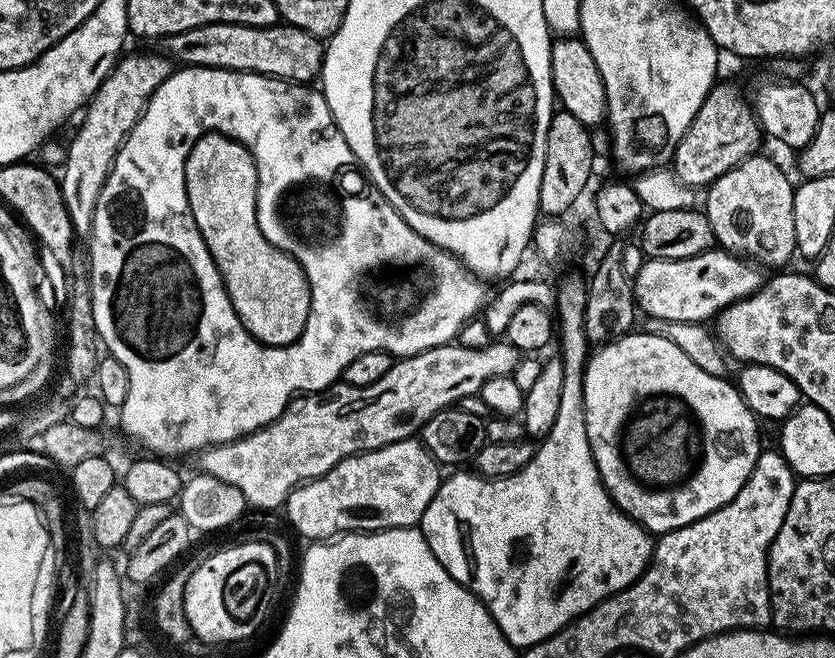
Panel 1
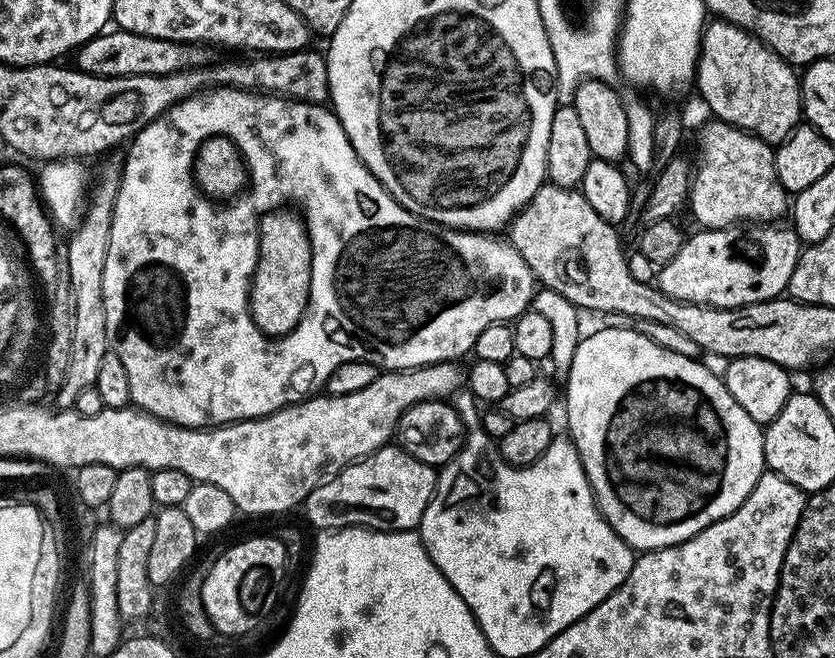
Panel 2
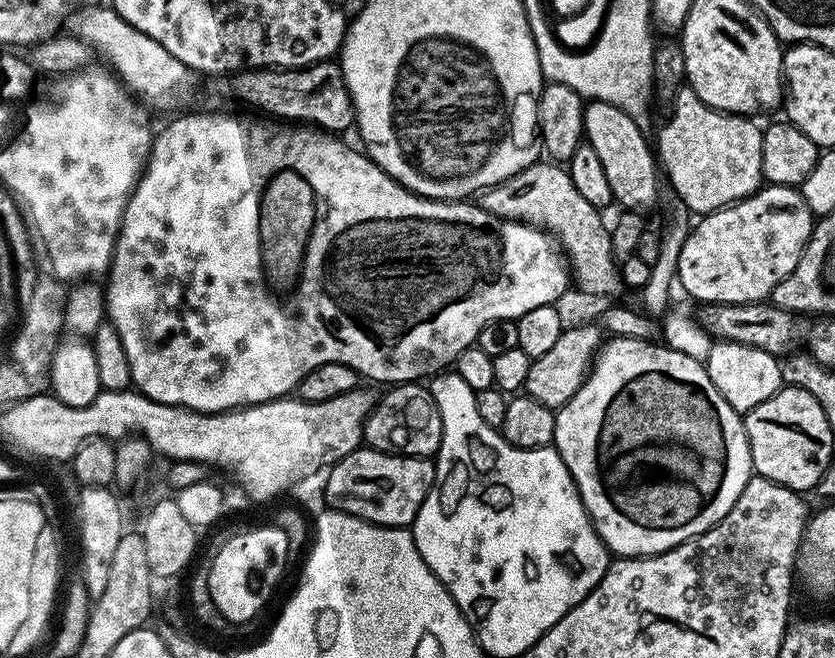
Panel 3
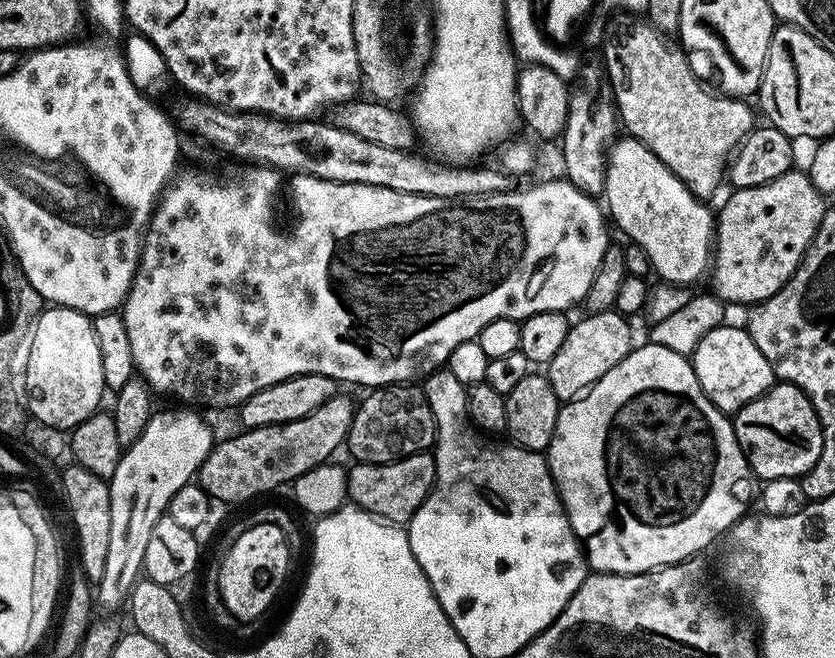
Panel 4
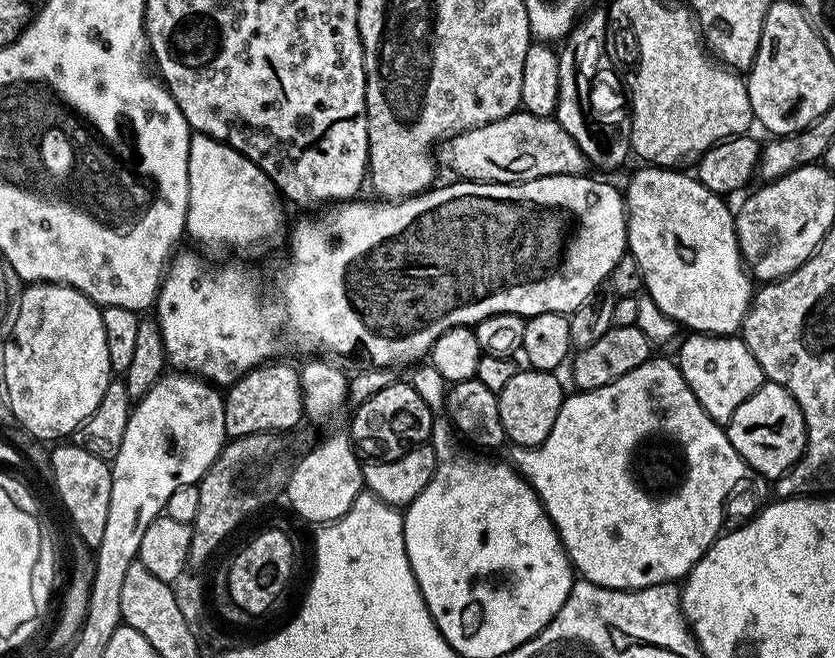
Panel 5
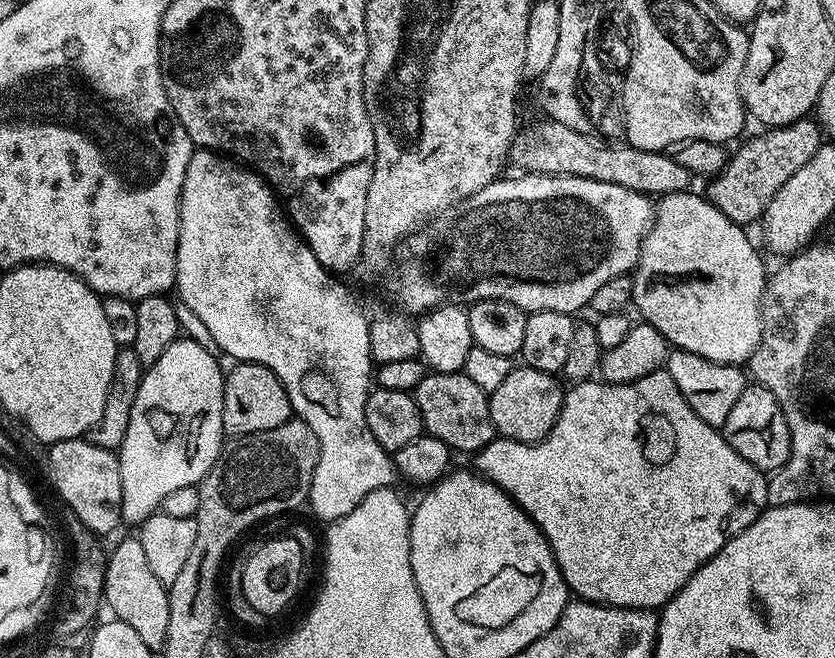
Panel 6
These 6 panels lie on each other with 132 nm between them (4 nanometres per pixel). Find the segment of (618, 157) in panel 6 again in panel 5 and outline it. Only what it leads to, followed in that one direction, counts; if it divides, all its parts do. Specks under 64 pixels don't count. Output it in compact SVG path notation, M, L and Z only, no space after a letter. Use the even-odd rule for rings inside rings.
M523 110L510 113L498 122L471 128L456 136L449 136L438 148L438 160L462 180L476 180L479 184L521 184L547 176L578 176L589 167L578 142L552 116L535 116Z

